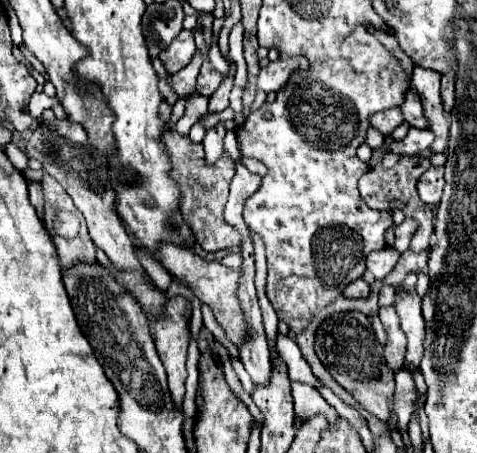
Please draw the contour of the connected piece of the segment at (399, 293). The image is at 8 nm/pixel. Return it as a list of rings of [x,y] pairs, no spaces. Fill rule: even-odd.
[[[396,290],[396,312],[400,318],[400,328],[408,338],[404,370],[418,370],[418,360],[422,358],[422,340],[424,340],[424,318],[422,318],[422,298],[416,290]]]

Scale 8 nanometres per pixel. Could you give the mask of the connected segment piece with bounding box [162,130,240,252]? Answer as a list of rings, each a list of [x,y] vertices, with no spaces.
[[[168,130],[162,136],[170,156],[170,176],[178,180],[178,188],[182,188],[182,216],[184,222],[196,234],[196,240],[204,252],[218,252],[240,244],[240,234],[224,222],[224,204],[228,200],[228,186],[234,176],[234,160],[228,152],[224,152],[214,164],[206,164],[202,144],[194,144],[188,136],[178,134],[176,130]]]

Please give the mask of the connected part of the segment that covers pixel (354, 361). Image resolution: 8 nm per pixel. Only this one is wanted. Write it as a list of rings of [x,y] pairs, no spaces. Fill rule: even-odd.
[[[342,312],[328,316],[316,330],[314,350],[324,364],[324,368],[332,374],[332,378],[348,392],[352,398],[378,420],[386,422],[390,416],[390,408],[394,406],[394,374],[384,362],[384,346],[376,340],[372,330],[372,322],[362,312]],[[328,338],[336,338],[336,344],[328,344]]]

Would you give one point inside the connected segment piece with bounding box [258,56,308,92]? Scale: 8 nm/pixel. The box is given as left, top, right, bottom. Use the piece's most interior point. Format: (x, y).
(271, 78)

